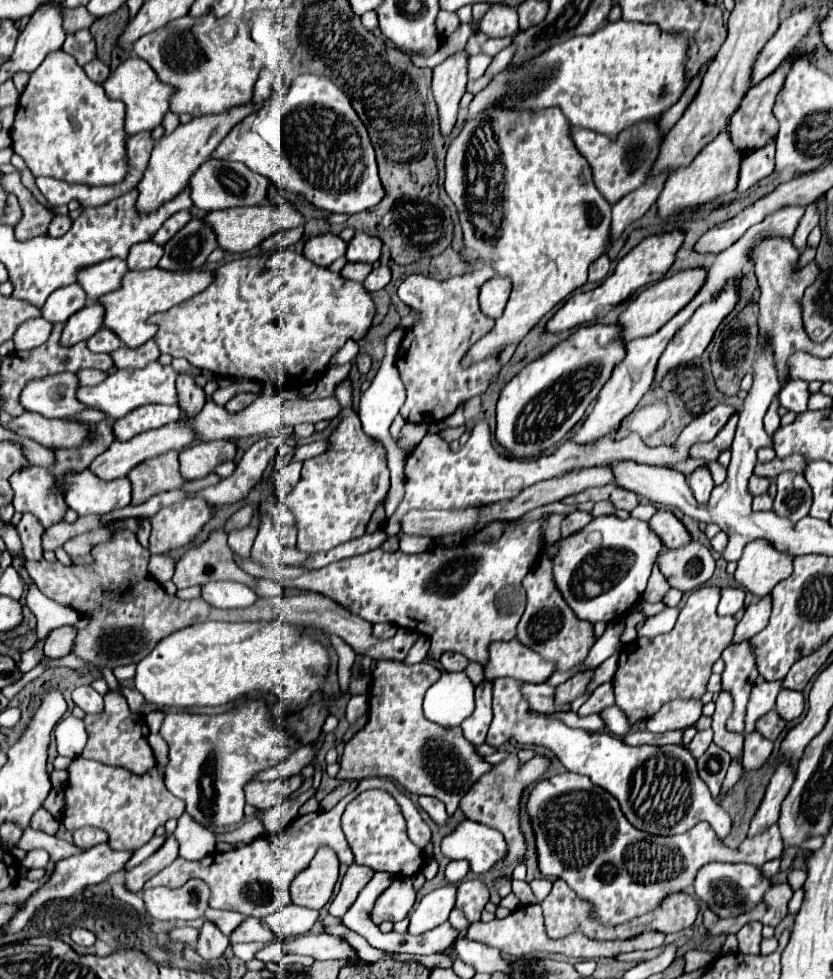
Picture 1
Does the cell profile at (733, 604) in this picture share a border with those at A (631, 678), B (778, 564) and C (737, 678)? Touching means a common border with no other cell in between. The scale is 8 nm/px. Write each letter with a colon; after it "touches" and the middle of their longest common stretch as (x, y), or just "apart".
A: touches (717, 606)
B: touches (744, 589)
C: apart

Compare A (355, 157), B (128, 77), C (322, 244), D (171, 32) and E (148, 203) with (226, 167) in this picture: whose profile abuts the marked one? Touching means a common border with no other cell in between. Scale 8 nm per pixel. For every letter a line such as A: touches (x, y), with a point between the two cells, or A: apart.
A: touches (245, 165)
B: apart
C: apart
D: apart
E: touches (195, 170)

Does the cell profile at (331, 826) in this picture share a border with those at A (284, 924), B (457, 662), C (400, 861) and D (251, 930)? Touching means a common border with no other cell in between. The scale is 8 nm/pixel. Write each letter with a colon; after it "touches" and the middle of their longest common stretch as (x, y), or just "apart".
A: touches (277, 910)
B: apart
C: touches (397, 805)
D: touches (255, 917)

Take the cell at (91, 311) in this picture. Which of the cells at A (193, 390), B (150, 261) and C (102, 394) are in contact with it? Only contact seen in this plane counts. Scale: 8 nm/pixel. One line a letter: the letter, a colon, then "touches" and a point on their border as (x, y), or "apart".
A: apart
B: apart
C: apart

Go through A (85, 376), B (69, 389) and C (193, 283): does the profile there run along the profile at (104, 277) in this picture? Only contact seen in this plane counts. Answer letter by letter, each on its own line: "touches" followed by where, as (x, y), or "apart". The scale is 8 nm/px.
A: apart
B: apart
C: touches (114, 289)

